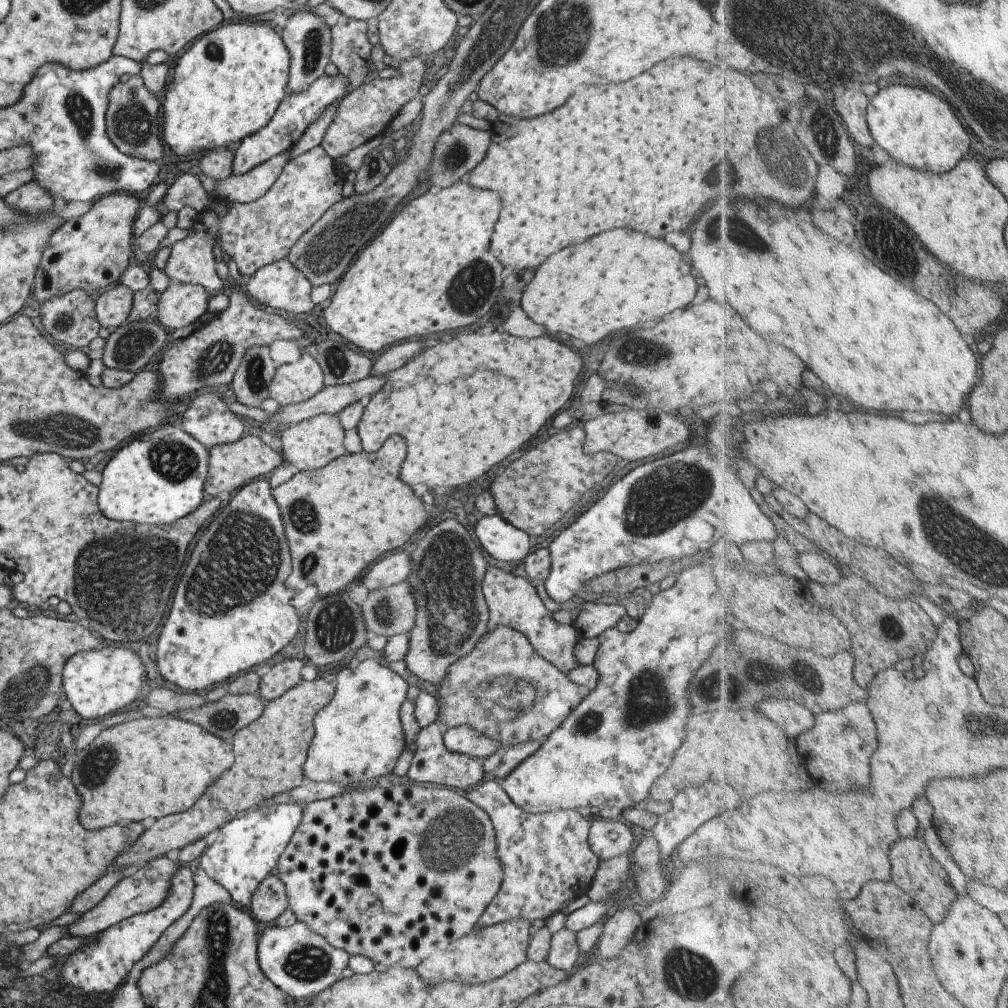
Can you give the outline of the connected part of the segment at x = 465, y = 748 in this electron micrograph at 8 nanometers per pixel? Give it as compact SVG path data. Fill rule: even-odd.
M463 725L445 729L442 736L444 747L452 753L467 755L482 760L499 748L498 740L480 735L476 730Z

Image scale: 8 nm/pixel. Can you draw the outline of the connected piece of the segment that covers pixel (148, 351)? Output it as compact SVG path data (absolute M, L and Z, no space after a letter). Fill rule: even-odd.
M156 320L125 322L105 339L101 360L105 367L136 373L168 339Z

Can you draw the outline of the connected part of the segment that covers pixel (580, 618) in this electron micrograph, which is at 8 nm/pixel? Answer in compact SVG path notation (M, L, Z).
M583 601L581 604L581 610L571 622L579 638L597 638L605 629L615 627L625 614L620 605L605 605L593 601Z

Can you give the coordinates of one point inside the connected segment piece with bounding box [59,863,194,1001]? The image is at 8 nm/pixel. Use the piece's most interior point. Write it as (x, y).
(101, 965)

